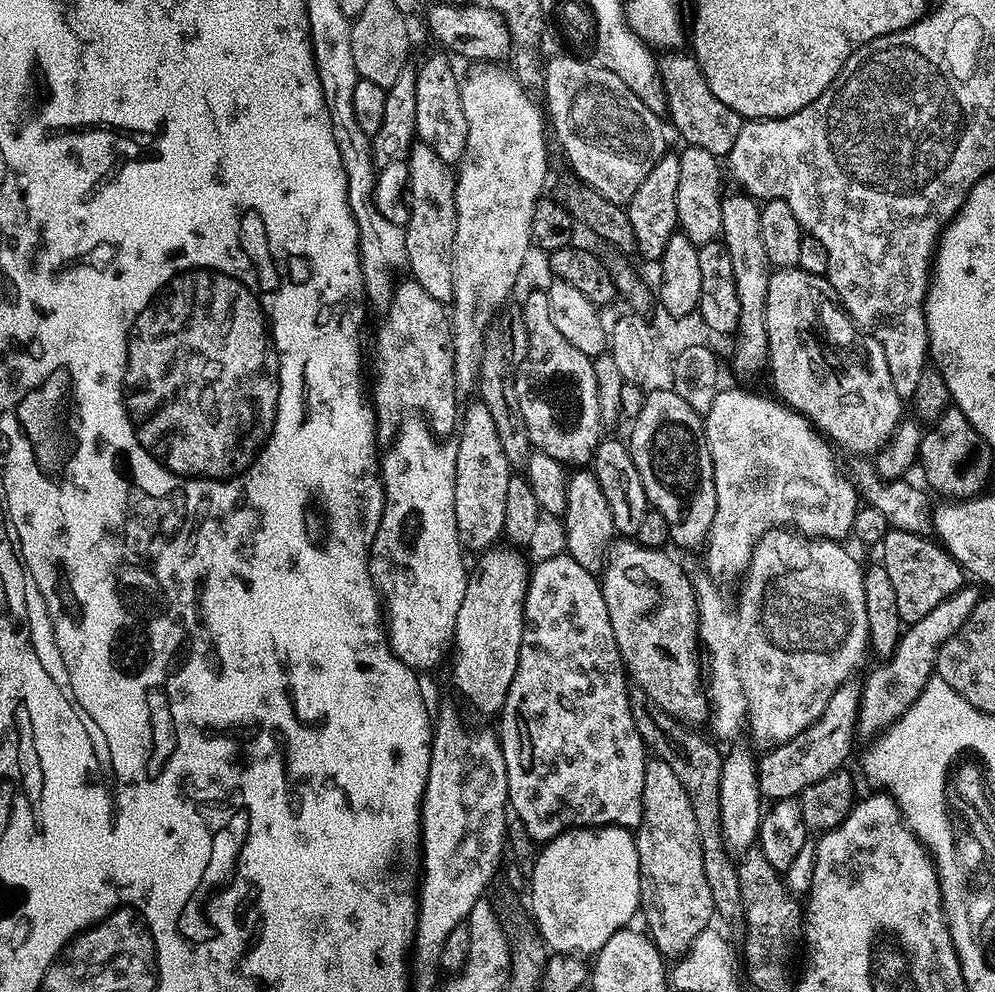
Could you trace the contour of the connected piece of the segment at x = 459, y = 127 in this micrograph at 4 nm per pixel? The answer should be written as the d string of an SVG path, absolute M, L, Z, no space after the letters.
M445 53L442 54L428 57L422 66L417 67L416 135L421 143L430 146L444 162L454 166L464 156L469 127L466 125L466 114L463 113L460 78L457 78L455 70L446 58L448 56Z

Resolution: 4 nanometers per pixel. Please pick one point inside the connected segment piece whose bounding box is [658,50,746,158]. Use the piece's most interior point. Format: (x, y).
(703, 122)

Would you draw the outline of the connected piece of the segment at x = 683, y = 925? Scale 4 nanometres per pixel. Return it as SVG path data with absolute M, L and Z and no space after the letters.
M649 758L646 762L646 778L644 779L644 789L642 790L642 798L644 799L644 813L642 814L642 823L638 831L635 833L636 849L638 850L638 862L640 863L640 906L642 909L642 920L646 925L646 931L651 936L656 948L660 951L661 956L665 958L679 958L685 956L691 949L691 944L694 942L698 934L706 931L712 921L712 912L717 911L716 903L712 897L710 890L710 882L706 878L706 866L704 865L704 847L700 841L698 834L698 822L694 822L694 810L690 806L690 798L686 798L686 790L682 790L682 782L678 782L678 777L675 776L674 770L670 770L670 766L666 766L666 762Z

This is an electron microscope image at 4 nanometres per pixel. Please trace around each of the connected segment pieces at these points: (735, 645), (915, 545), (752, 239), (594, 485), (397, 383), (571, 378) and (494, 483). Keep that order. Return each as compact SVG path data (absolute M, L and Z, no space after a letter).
M787 526L782 528L771 528L770 531L756 543L756 549L752 551L752 557L748 563L748 571L743 577L744 585L740 588L740 597L736 604L731 604L726 597L720 593L721 585L707 574L695 577L696 585L696 609L700 619L700 646L706 657L706 691L714 709L710 724L716 727L716 732L722 739L728 740L740 732L744 719L748 716L748 728L752 736L764 746L775 746L784 744L790 738L802 734L806 726L810 726L822 714L826 702L838 690L843 680L853 679L856 667L864 660L864 655L869 655L870 641L868 638L868 619L866 618L866 598L864 597L864 568L850 553L844 549L843 543L806 536L803 532L797 532Z
M894 528L884 535L882 551L882 563L886 574L890 574L894 594L898 597L898 614L905 625L918 622L918 618L926 618L938 602L946 602L950 594L965 587L964 569L935 539Z
M735 190L722 199L720 236L734 265L734 286L738 286L738 326L734 333L736 349L732 364L744 376L756 376L768 367L768 339L766 338L766 294L770 265L762 247L761 205L743 191Z
M576 470L569 475L568 489L566 490L566 510L562 517L564 523L564 544L567 555L574 558L574 562L578 562L578 566L582 566L582 570L596 574L605 567L606 557L609 548L614 543L614 537L617 535L614 526L614 518L610 518L610 505L606 502L606 494L602 494L602 486L598 486L598 478L596 473L591 470Z
M411 278L397 283L392 289L392 301L383 313L384 321L376 332L376 357L372 364L376 367L376 381L370 384L370 403L376 413L376 439L381 445L391 445L405 414L419 414L427 419L437 437L448 438L458 428L458 408L456 412L456 367L454 366L454 346L452 345L452 322L445 305L430 298L422 286Z
M547 291L532 292L525 298L522 311L529 334L529 356L519 365L515 377L518 410L526 422L526 434L537 452L550 454L566 466L588 466L600 445L602 417L598 406L598 378L593 357L570 346L550 318Z
M475 402L463 409L462 423L458 428L456 444L456 473L454 474L454 518L465 549L473 548L476 554L483 553L504 536L506 522L506 486L510 486L513 469L498 442L498 429L494 418L484 403Z

